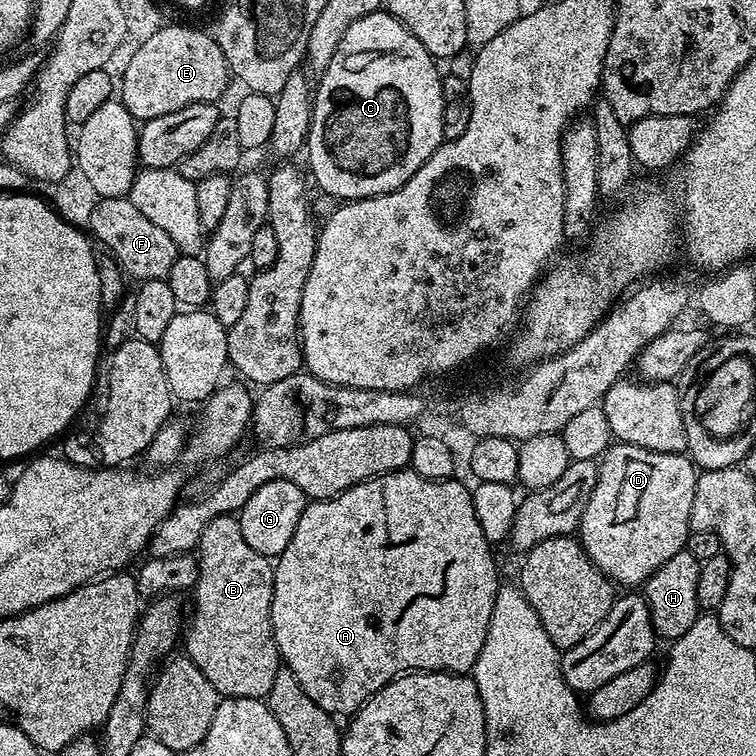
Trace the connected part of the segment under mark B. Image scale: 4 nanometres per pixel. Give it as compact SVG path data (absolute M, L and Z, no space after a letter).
M235 515L216 516L202 530L202 538L198 545L198 563L200 573L196 579L196 587L194 595L196 601L192 604L192 621L187 621L186 631L182 636L182 648L186 655L192 659L194 666L198 666L198 670L202 670L202 674L206 674L206 678L210 681L210 686L214 686L214 690L218 690L221 697L227 698L254 698L255 700L264 700L270 694L270 686L274 686L274 674L278 674L278 670L282 667L280 651L278 646L272 641L272 573L274 564L269 557L258 554L258 550L253 550L246 538L242 538L242 526L239 519Z

